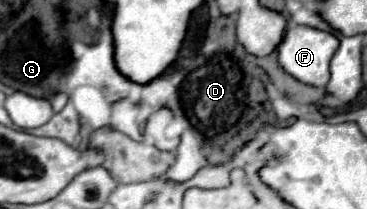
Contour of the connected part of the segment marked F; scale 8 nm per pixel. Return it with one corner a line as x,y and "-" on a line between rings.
293,26
285,32
281,44
277,46
279,64
283,66
283,70
287,74
297,78
299,82
323,88
329,82
329,60
335,54
337,46
339,46
339,40
329,32
313,30
313,28
307,28
307,26

